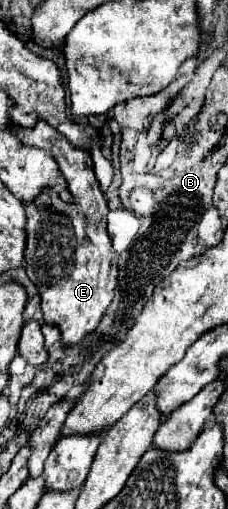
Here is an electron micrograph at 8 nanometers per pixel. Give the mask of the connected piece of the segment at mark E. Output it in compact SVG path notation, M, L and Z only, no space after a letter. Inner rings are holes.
M65 139L65 149L63 153L53 153L61 175L67 181L67 187L73 195L73 201L67 203L59 199L55 189L45 189L41 191L35 199L23 201L25 215L27 215L27 247L25 247L25 269L27 277L37 285L39 295L41 295L41 311L45 317L45 323L59 325L61 337L65 343L77 343L81 337L91 333L105 309L109 307L113 299L113 291L117 287L117 263L115 263L115 251L111 245L111 237L107 233L107 199L105 193L93 173L91 165L91 155L87 149L79 151L75 149L67 139Z

